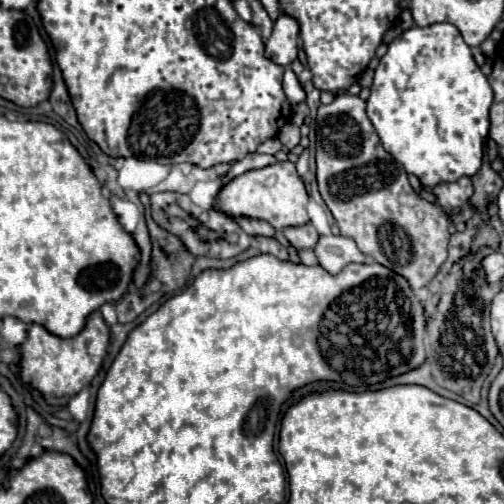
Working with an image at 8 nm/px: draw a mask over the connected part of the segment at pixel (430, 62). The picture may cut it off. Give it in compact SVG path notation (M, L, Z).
M445 22L427 28L413 26L389 44L387 54L375 68L371 96L367 100L367 116L373 122L383 148L393 154L409 174L415 174L425 188L433 188L441 182L473 176L481 168L481 150L489 132L491 102L493 90L475 64L471 48L463 42L459 30Z

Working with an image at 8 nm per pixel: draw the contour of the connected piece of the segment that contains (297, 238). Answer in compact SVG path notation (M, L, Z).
M307 222L303 226L295 226L295 228L285 228L283 234L297 250L301 250L301 248L311 250L311 248L315 248L315 244L319 240L319 234L311 222Z

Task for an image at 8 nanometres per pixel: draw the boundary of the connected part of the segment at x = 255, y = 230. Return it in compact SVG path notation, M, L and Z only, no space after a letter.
M237 218L237 224L249 234L249 236L267 236L275 238L275 228L269 222L253 220L253 218Z

